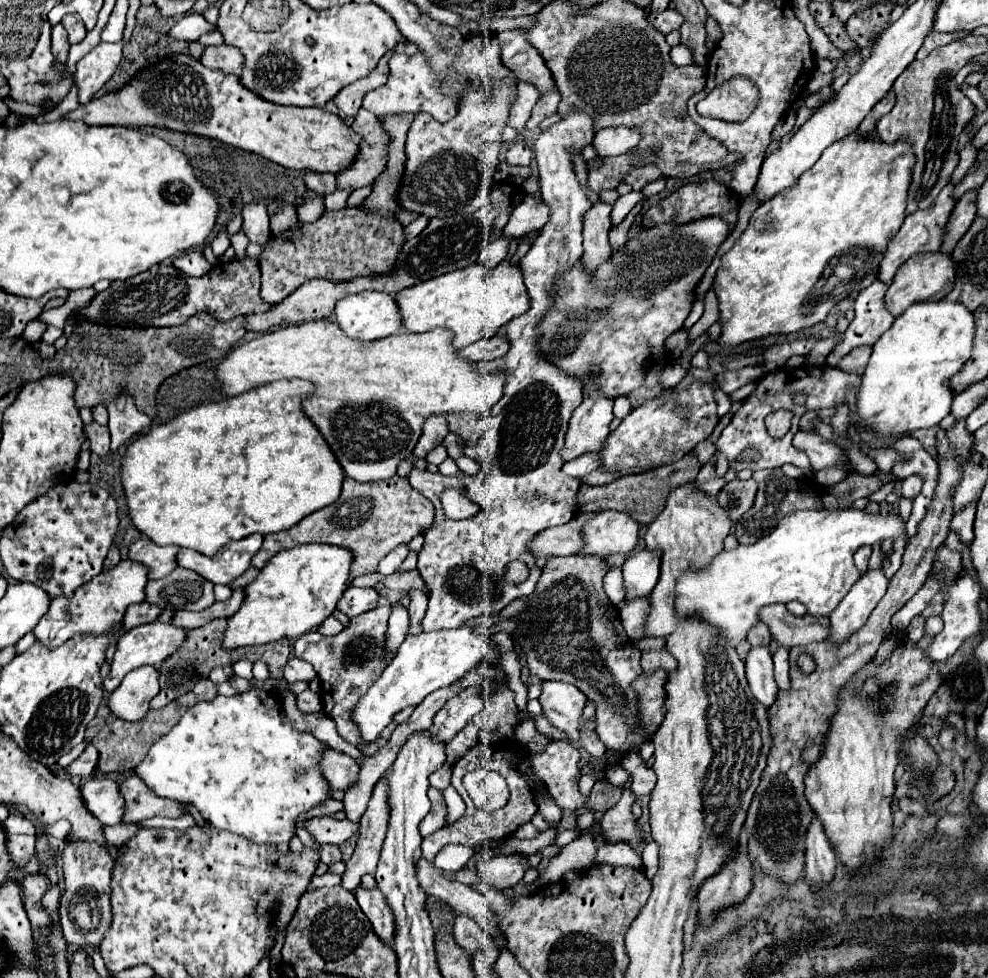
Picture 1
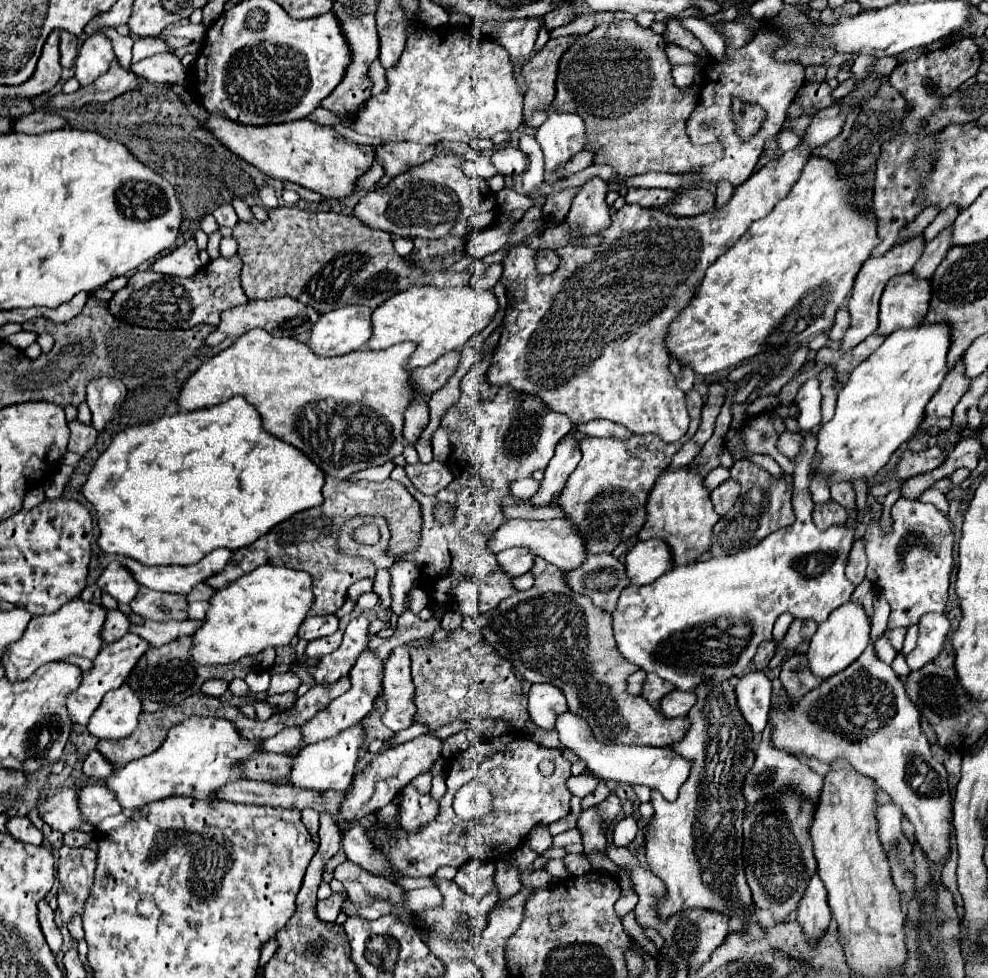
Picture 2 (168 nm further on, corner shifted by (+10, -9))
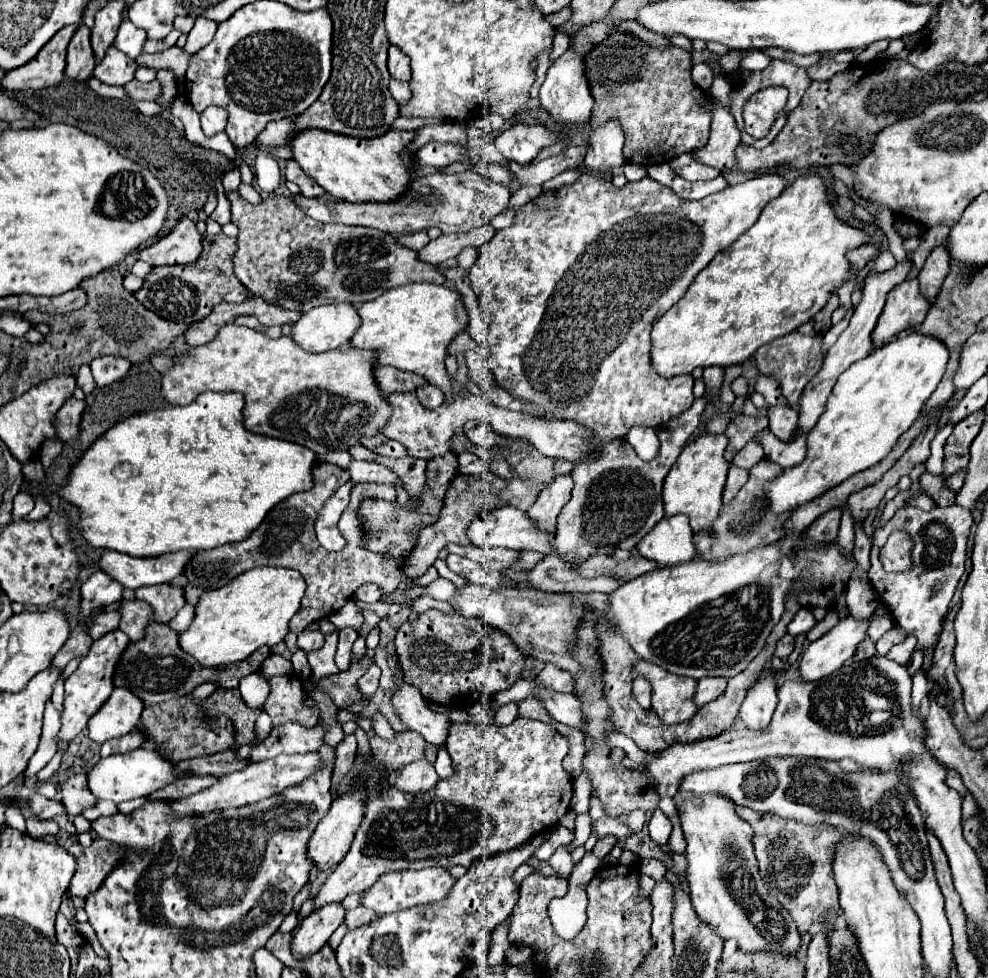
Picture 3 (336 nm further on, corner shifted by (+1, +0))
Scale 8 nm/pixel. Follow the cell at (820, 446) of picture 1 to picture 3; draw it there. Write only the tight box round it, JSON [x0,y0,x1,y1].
[767,404,799,442]

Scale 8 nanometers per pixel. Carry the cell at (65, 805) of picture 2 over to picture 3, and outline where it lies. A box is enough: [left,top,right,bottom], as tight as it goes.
[27,792,65,820]

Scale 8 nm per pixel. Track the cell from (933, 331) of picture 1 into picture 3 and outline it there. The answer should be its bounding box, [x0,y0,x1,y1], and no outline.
[765,334,947,514]

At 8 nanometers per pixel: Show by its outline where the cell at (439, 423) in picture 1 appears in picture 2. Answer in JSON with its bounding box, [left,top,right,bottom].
[404,401,428,445]

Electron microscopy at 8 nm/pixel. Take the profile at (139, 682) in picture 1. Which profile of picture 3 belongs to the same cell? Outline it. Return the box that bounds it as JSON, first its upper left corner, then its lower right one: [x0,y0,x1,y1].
[87,688,143,744]

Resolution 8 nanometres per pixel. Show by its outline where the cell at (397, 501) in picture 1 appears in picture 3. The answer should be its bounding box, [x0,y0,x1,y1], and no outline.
[183,462,403,634]

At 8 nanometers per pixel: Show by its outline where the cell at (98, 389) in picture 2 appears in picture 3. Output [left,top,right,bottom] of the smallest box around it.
[91,356,131,388]

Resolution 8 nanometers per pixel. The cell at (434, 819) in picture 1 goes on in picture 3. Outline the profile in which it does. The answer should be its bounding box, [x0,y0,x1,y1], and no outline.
[395,758,439,794]

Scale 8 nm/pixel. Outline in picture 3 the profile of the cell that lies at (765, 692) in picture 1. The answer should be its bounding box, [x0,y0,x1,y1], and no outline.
[741,674,777,730]

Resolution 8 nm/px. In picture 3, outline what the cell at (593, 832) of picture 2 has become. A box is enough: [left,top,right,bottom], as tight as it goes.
[549,854,601,940]

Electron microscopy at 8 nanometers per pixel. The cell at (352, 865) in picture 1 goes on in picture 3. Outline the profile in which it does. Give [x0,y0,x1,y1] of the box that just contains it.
[291,904,345,958]

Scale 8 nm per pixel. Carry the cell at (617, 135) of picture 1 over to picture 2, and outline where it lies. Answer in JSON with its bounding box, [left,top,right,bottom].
[562,149,594,177]

